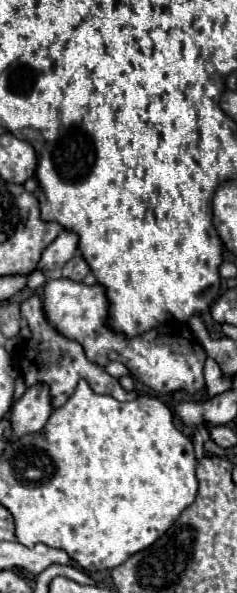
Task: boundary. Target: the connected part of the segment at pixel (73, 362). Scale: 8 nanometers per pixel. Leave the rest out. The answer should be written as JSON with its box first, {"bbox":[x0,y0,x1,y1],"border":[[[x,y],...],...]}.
{"bbox":[19,296,137,410],"border":[[[31,296],[21,304],[21,318],[29,324],[31,328],[31,338],[25,342],[21,356],[19,356],[19,370],[23,374],[23,380],[27,384],[27,388],[35,386],[35,384],[45,384],[49,388],[51,394],[51,406],[57,410],[59,406],[63,406],[63,402],[67,402],[67,398],[73,394],[77,382],[83,378],[89,382],[91,390],[95,394],[107,394],[113,396],[117,400],[135,400],[137,394],[135,392],[127,392],[119,386],[119,382],[109,376],[101,366],[89,362],[85,358],[83,348],[73,342],[67,340],[65,336],[61,336],[53,326],[49,326],[49,322],[43,316],[43,306],[39,296]]]}

